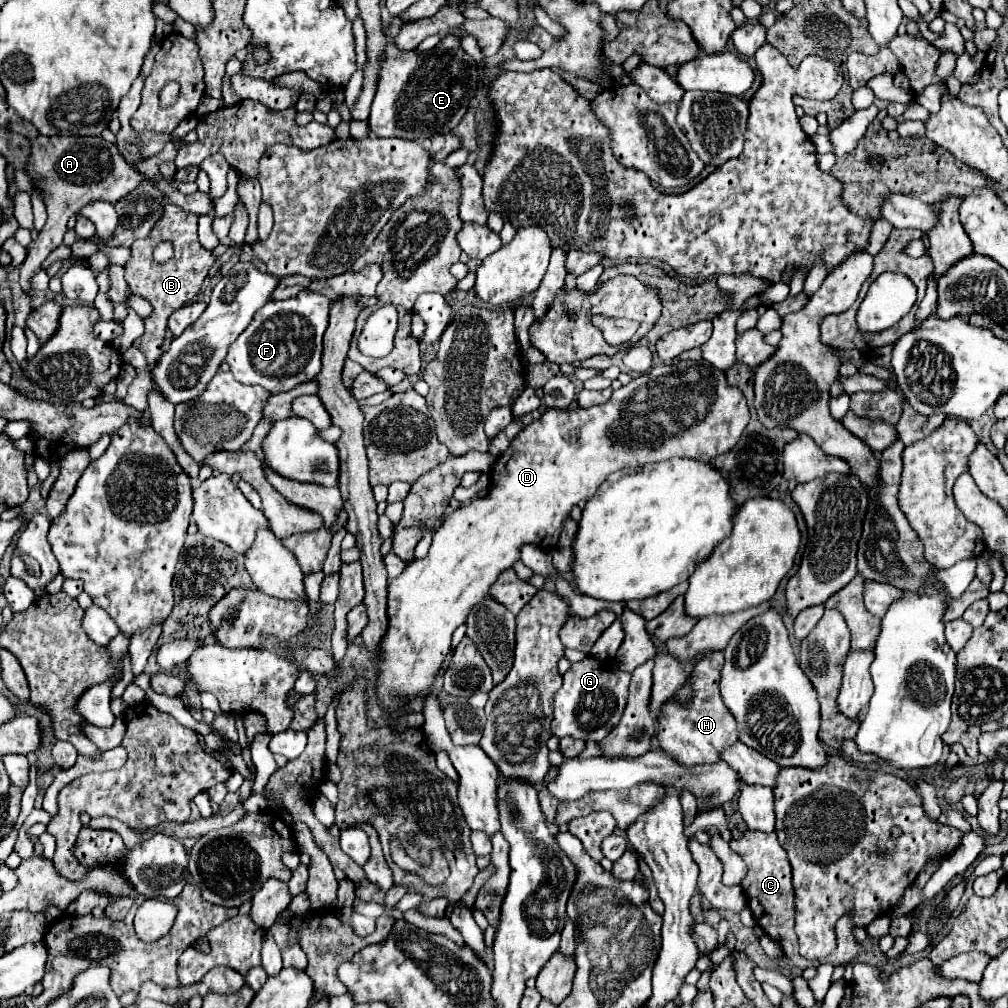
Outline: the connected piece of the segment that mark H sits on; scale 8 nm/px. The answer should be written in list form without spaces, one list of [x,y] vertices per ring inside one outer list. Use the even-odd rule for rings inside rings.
[[[712,653],[704,661],[694,667],[692,673],[692,691],[696,691],[696,699],[692,699],[692,707],[676,707],[676,703],[662,703],[658,715],[658,745],[674,757],[674,761],[692,769],[698,765],[710,765],[718,761],[718,753],[722,747],[728,747],[738,741],[736,719],[730,709],[724,705],[718,683],[720,671],[724,667],[724,655]]]

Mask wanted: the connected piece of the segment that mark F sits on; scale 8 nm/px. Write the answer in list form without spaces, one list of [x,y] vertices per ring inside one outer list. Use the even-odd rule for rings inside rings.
[[[300,291],[288,301],[270,301],[260,307],[226,355],[226,363],[236,381],[244,385],[262,385],[268,391],[290,391],[314,379],[320,371],[322,335],[328,327],[328,313],[330,299],[310,291]]]

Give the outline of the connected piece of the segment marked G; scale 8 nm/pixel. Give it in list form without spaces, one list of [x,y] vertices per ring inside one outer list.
[[[590,655],[572,663],[564,673],[564,683],[554,695],[554,723],[552,735],[574,737],[582,741],[602,741],[614,729],[624,713],[628,701],[630,673],[620,671],[610,661],[598,661]]]

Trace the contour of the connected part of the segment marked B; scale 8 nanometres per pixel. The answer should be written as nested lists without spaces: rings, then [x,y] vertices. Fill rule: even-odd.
[[[166,203],[164,211],[162,211],[162,217],[156,221],[156,225],[148,233],[148,237],[140,239],[140,241],[136,241],[132,245],[132,257],[124,265],[124,269],[126,269],[126,283],[128,283],[130,291],[134,295],[144,297],[152,305],[152,313],[144,319],[146,333],[134,345],[134,347],[138,347],[138,349],[142,349],[146,353],[148,367],[142,373],[138,373],[138,377],[128,387],[128,395],[124,399],[124,405],[130,405],[130,407],[134,407],[138,411],[146,411],[148,409],[148,393],[152,391],[150,369],[152,369],[152,363],[156,363],[156,359],[164,353],[162,339],[164,339],[164,331],[166,331],[166,323],[168,323],[170,313],[196,299],[204,279],[208,277],[212,265],[216,263],[216,257],[200,245],[196,227],[198,227],[198,217],[196,215],[188,215],[186,211],[180,211],[180,207],[172,207],[170,203]],[[162,241],[170,241],[172,243],[174,255],[166,263],[160,265],[160,263],[154,261],[152,251]]]

